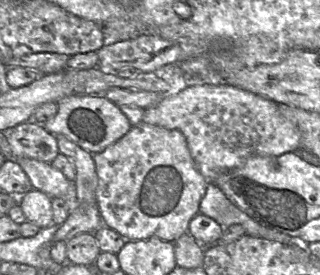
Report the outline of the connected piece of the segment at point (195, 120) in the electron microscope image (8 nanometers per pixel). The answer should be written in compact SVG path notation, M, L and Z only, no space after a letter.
M223 81L182 86L156 105L146 108L142 122L181 131L198 170L208 183L213 184L219 174L241 165L251 156L279 156L301 148L298 128L281 113L277 103Z

